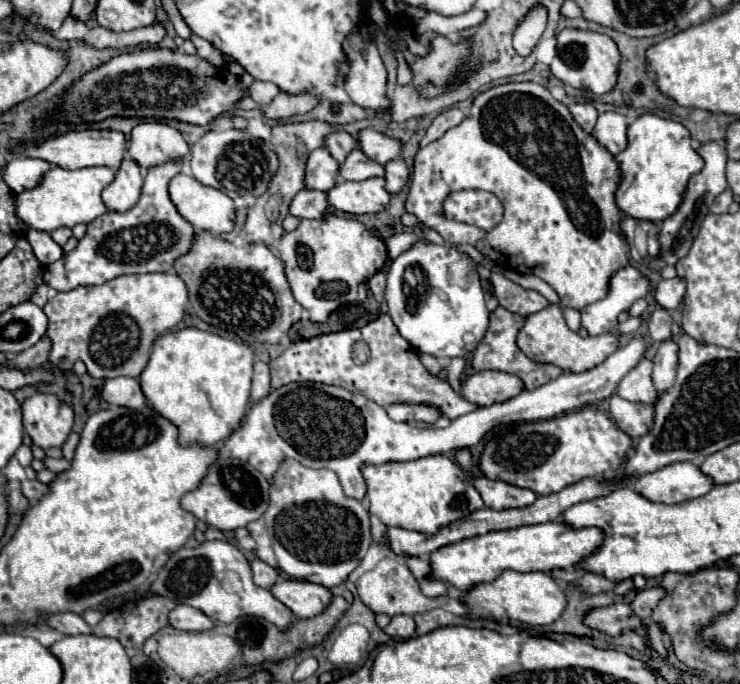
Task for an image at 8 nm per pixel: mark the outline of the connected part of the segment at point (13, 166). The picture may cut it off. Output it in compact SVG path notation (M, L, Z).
M17 155L5 167L5 181L15 193L21 193L27 189L35 189L49 169L51 165L43 159Z

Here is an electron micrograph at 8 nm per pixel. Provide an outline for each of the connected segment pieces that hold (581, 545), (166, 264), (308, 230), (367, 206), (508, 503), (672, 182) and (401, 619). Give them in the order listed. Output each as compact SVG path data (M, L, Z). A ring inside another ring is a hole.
M551 521L545 525L523 525L523 529L507 529L477 535L471 539L463 539L459 543L445 545L431 553L431 579L449 583L461 593L469 589L495 581L503 571L545 571L553 569L571 569L577 561L593 553L603 541L603 533L597 527L589 529L571 529L565 523Z
M175 161L175 165L161 165L159 169L149 169L145 183L143 183L143 191L141 191L141 199L139 203L127 211L127 213L105 213L103 217L97 217L93 223L87 225L87 233L85 237L79 241L79 245L63 255L59 261L51 263L45 269L45 283L49 287L53 287L55 291L71 291L79 285L103 285L115 277L121 275L129 275L129 273L171 273L173 271L173 263L183 257L185 253L189 253L191 245L193 245L193 237L195 237L195 229L189 221L185 221L177 207L173 205L171 197L169 197L169 181L181 171L183 161Z
M333 213L325 215L325 219L301 219L295 231L281 237L277 253L285 263L293 297L309 311L315 323L327 321L337 307L353 303L357 299L357 287L387 261L385 243L377 235L357 219L345 219Z
M373 177L367 181L341 181L327 195L333 209L351 215L379 213L387 209L391 197L385 189L383 177Z
M487 477L471 479L475 489L479 489L485 507L489 509L515 509L515 507L527 507L531 505L537 495L531 489L521 489L507 485L505 481L491 481Z
M651 113L637 117L629 129L629 147L617 155L623 171L623 181L617 189L617 207L633 217L645 221L663 221L671 217L683 201L687 181L703 169L701 155L691 147L689 131L677 123Z
M395 615L383 631L393 639L411 639L415 635L415 621L409 615Z

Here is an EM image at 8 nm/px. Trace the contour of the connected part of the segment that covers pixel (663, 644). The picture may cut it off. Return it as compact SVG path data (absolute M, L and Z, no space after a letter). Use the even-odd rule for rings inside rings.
M655 623L647 625L647 631L649 631L651 647L653 647L661 657L667 657L667 649L671 647L671 639L667 637L667 633L663 633L663 629L659 629L659 625L655 625Z

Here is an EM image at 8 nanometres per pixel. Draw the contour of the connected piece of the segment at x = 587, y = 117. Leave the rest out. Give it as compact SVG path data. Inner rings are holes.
M579 103L579 105L571 105L569 111L571 111L571 115L575 117L575 121L583 127L583 131L593 133L595 121L597 121L597 117L599 117L599 111L597 111L593 105L589 105L589 103Z

